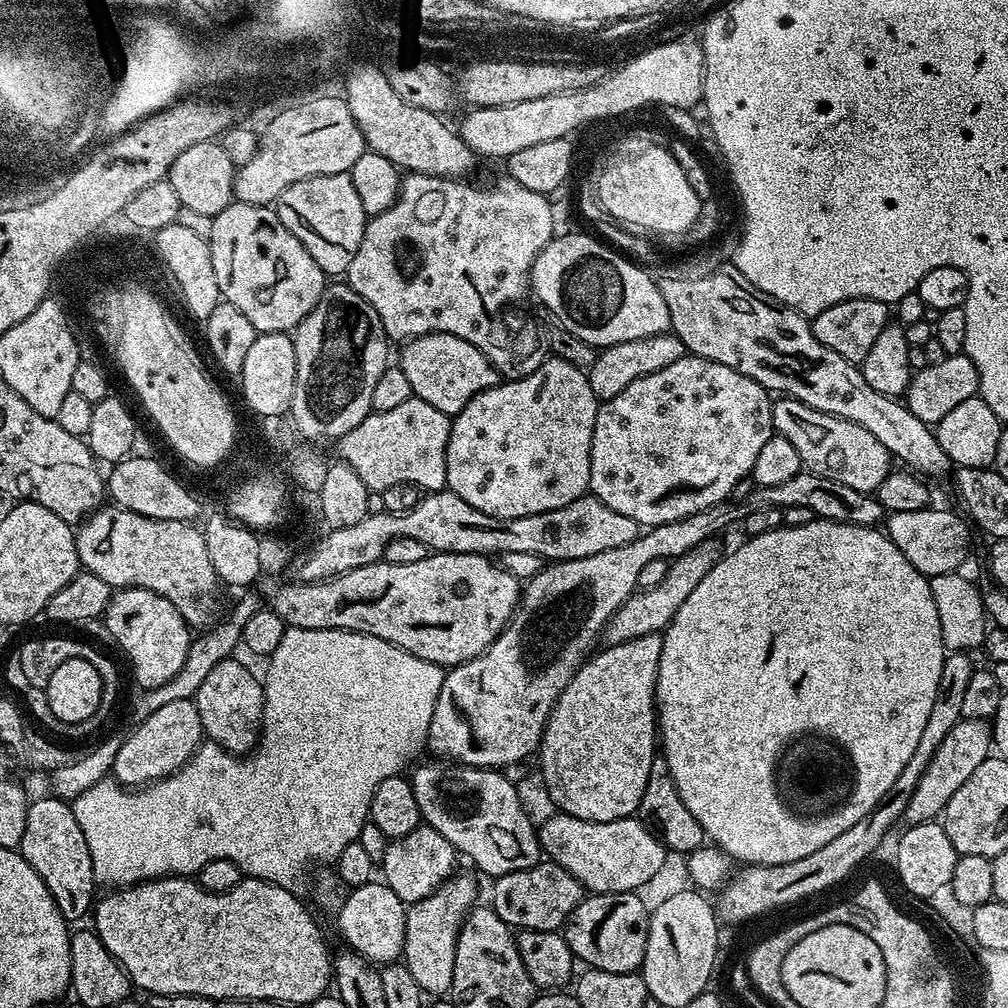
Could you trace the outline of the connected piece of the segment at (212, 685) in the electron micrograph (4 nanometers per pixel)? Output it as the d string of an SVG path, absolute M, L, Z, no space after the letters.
M229 658L218 662L214 670L206 677L206 682L198 689L198 694L194 697L198 718L204 727L205 737L211 743L222 746L233 754L247 754L256 746L256 741L260 734L260 725L264 719L264 686L259 679L252 677L252 672L244 664L239 664L236 658Z

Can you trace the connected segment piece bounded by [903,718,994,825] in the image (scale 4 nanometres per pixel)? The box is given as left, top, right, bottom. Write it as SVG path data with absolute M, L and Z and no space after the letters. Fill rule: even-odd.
M963 718L957 722L942 738L942 746L934 753L934 758L930 758L930 766L926 766L926 774L918 782L910 802L906 806L903 819L909 825L926 824L935 821L943 813L946 802L958 791L958 786L982 766L988 757L993 755L993 725L986 720L965 720Z

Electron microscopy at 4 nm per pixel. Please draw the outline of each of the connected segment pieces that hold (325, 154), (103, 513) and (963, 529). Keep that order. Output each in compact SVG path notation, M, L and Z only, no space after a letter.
M327 98L304 103L302 108L284 112L283 116L278 117L267 127L266 132L258 137L250 162L236 168L236 180L232 183L233 197L241 204L271 205L282 194L282 190L294 186L294 182L326 174L351 173L354 162L358 162L365 150L364 135L358 122L354 122L346 101Z
M101 506L75 533L83 571L98 574L113 590L145 588L162 594L174 602L189 629L203 630L217 623L221 615L216 597L218 579L199 527L186 521L158 521L117 506Z
M929 506L922 510L891 513L885 521L886 534L906 554L910 566L926 577L950 574L960 568L959 564L968 556L971 525L948 510Z

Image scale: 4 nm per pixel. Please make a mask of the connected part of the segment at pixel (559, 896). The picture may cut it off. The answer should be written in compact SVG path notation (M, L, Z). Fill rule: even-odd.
M541 862L526 870L502 874L491 881L492 900L490 906L513 930L542 930L554 932L568 923L568 915L582 899L580 883L562 866Z

